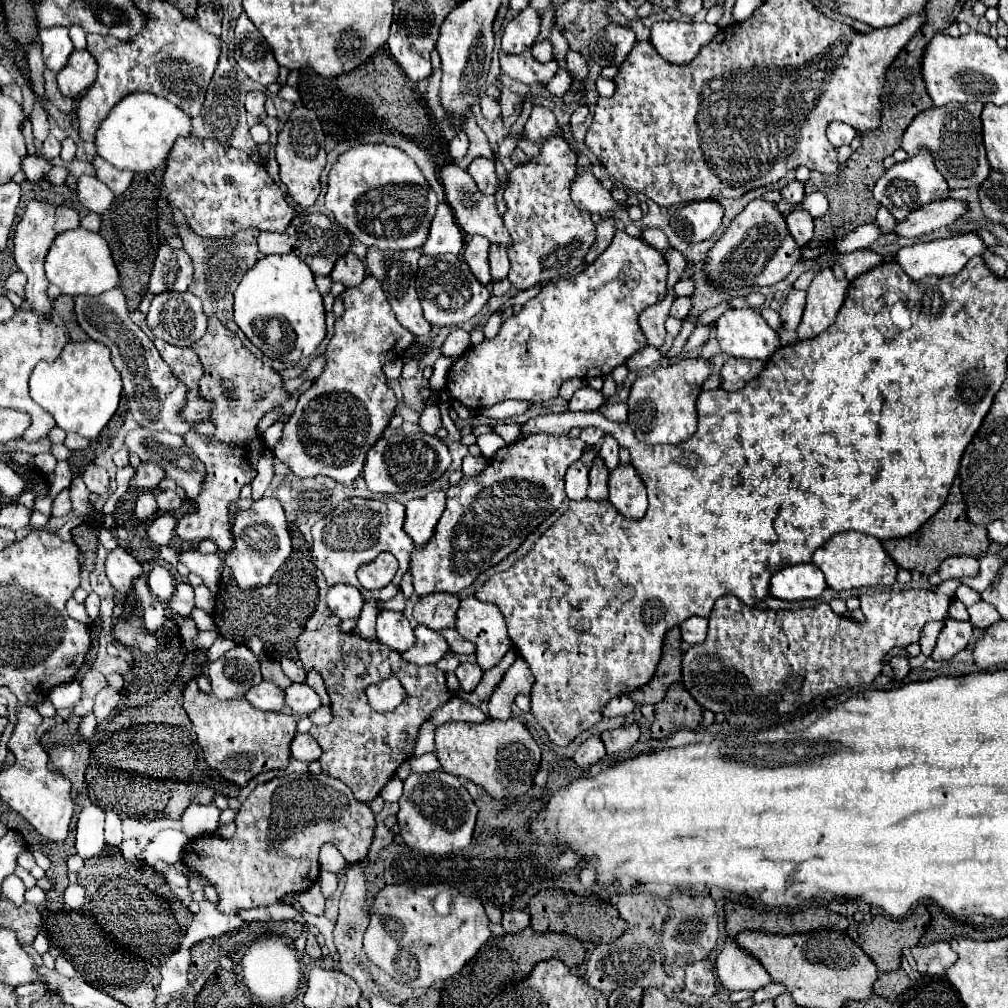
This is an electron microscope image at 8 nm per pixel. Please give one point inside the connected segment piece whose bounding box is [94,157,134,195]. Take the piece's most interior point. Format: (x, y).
(117, 180)

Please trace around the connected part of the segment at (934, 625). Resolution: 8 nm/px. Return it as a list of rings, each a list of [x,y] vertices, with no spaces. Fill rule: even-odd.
[[[930,621],[930,623],[924,625],[918,643],[920,643],[922,653],[924,653],[926,657],[932,653],[932,649],[934,649],[934,645],[936,645],[936,639],[938,639],[938,633],[940,633],[942,625],[944,625],[944,621]]]

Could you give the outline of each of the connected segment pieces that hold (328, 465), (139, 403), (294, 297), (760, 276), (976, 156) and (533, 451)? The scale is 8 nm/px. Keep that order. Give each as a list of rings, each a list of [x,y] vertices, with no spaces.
[[[368,275],[360,287],[346,289],[342,299],[344,299],[346,311],[342,317],[336,319],[334,337],[324,351],[326,367],[322,375],[312,383],[312,387],[300,395],[296,411],[284,423],[282,437],[274,445],[272,455],[274,459],[286,463],[288,469],[298,477],[326,475],[326,477],[336,479],[338,483],[352,483],[362,473],[368,449],[374,445],[378,435],[388,427],[388,421],[394,415],[394,407],[398,403],[394,391],[386,385],[386,375],[382,373],[382,367],[388,361],[400,359],[404,351],[412,343],[416,343],[416,335],[400,327],[382,291],[382,283],[372,275]]]
[[[116,287],[98,297],[80,295],[74,301],[76,301],[76,319],[80,327],[90,335],[90,339],[110,347],[112,363],[122,375],[130,413],[138,421],[138,425],[148,427],[150,431],[168,431],[176,435],[184,435],[186,431],[190,431],[192,425],[184,423],[184,419],[178,417],[180,411],[184,409],[188,387],[184,387],[184,383],[180,383],[180,379],[172,375],[168,363],[164,363],[164,359],[160,357],[148,335],[130,319],[124,293]]]
[[[268,255],[258,259],[256,267],[242,277],[234,293],[234,321],[268,359],[276,361],[310,357],[326,337],[324,313],[314,275],[296,255]]]
[[[760,197],[750,201],[746,209],[736,215],[722,239],[708,251],[706,273],[716,287],[764,287],[782,281],[798,259],[800,247],[792,239],[784,215],[778,211],[776,203]]]
[[[948,103],[944,107],[930,107],[928,111],[916,115],[916,119],[910,123],[902,137],[902,149],[908,155],[916,155],[922,147],[928,147],[950,189],[958,189],[960,185],[980,185],[990,175],[990,163],[982,143],[982,109],[982,103]]]
[[[530,435],[502,447],[488,467],[446,491],[446,511],[424,547],[414,547],[410,575],[422,597],[436,591],[458,593],[486,569],[516,551],[526,537],[564,501],[564,473],[584,453],[584,443],[568,435]]]

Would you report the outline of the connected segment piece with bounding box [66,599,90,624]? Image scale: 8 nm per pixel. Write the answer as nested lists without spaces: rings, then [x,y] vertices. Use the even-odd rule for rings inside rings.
[[[68,599],[68,603],[66,603],[66,609],[70,617],[74,617],[74,619],[78,619],[80,622],[89,624],[90,617],[88,617],[88,613],[86,613],[84,605],[76,603],[74,599]]]

